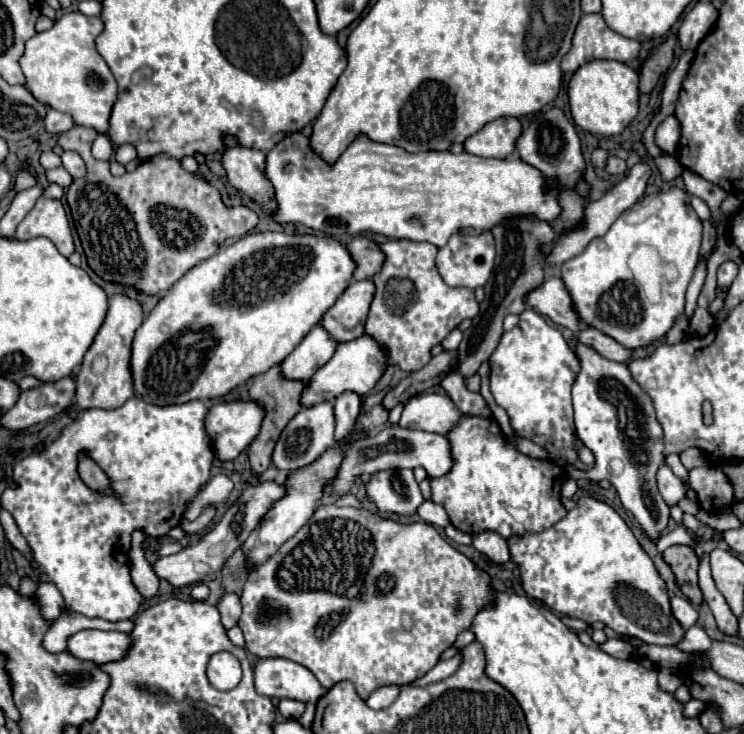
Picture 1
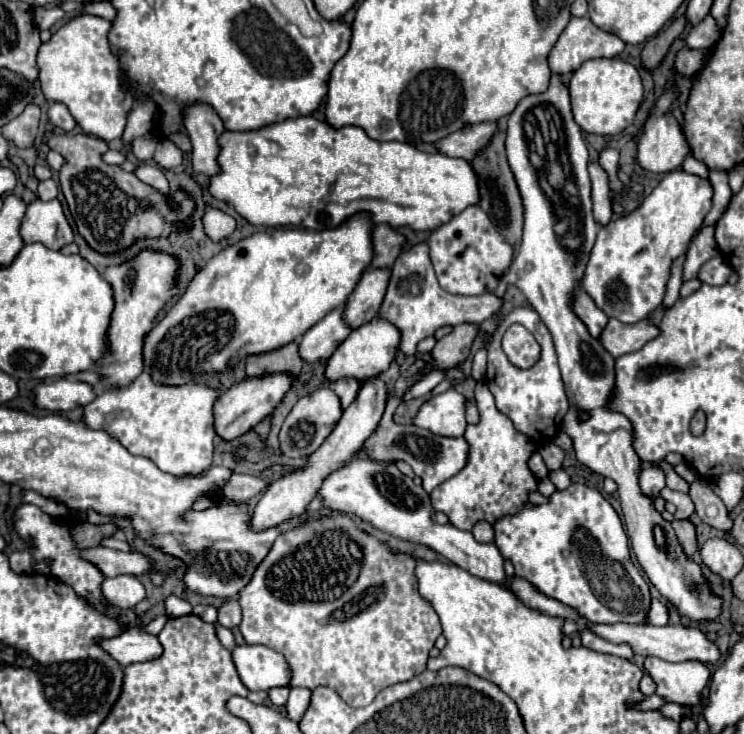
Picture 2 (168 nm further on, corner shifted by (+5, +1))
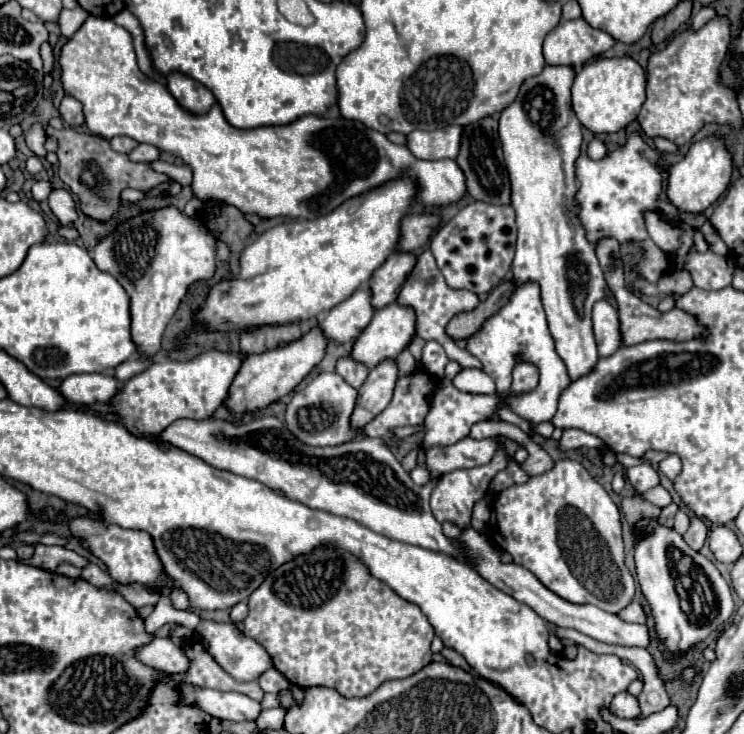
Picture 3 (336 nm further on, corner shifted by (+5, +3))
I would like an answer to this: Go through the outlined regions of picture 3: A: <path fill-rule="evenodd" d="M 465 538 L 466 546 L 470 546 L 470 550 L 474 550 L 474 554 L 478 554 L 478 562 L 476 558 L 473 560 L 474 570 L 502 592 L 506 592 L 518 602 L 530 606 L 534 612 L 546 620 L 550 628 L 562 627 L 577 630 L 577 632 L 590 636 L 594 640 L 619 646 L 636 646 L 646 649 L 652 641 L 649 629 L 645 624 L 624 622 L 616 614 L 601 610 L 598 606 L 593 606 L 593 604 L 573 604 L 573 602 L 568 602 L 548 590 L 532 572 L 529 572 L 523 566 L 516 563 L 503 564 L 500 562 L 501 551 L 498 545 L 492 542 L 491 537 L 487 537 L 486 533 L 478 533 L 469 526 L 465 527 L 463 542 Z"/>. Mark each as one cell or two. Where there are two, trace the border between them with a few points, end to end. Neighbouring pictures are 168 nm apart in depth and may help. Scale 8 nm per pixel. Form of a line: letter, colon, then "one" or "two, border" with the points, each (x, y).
A: one

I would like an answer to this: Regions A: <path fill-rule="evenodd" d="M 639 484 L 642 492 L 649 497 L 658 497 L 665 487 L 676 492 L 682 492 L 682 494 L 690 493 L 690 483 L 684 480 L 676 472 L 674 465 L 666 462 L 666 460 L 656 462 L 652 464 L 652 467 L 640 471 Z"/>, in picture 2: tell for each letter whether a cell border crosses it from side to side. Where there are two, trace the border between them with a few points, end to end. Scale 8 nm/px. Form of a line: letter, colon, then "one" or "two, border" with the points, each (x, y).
A: two, border (652, 467), (657, 466), (663, 472), (666, 486)

